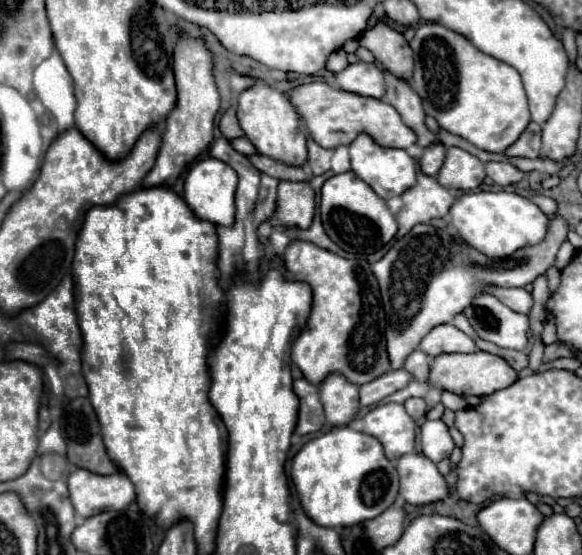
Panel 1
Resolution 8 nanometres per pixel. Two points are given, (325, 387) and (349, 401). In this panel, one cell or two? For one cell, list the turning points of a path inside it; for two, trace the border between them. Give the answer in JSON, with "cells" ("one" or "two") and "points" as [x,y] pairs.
{"cells":"one","points":[[338,402]]}

